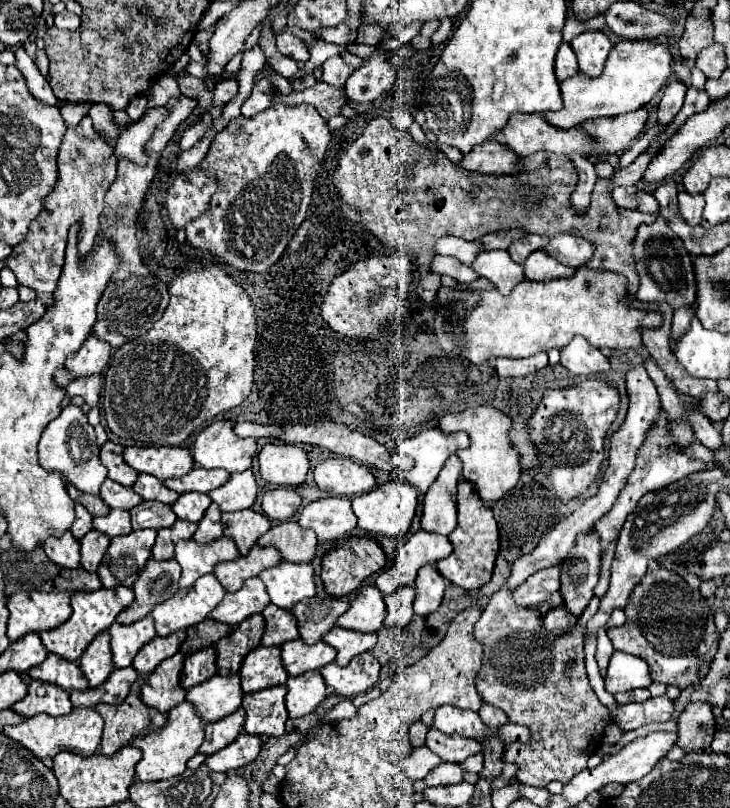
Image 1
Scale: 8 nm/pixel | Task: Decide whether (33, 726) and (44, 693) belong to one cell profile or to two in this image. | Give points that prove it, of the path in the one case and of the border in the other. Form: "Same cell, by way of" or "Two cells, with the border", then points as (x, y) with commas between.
Two cells, with the border (23, 718), (33, 717), (38, 715), (38, 713), (47, 713), (48, 715), (59, 717), (67, 715), (73, 708)

